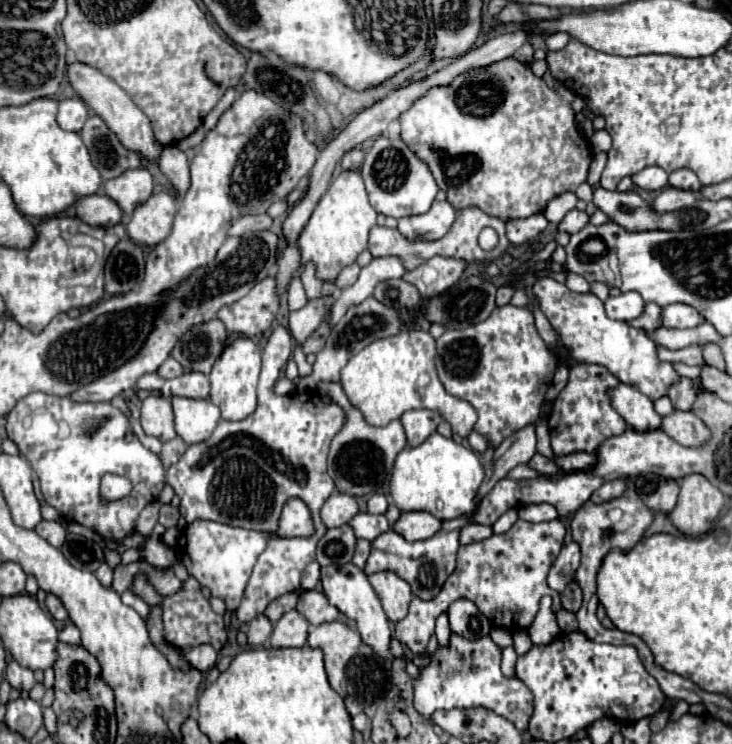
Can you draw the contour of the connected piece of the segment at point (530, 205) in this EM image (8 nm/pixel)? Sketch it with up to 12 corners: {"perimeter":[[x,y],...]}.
{"perimeter":[[499,60],[401,138],[447,200],[527,218],[587,180],[565,86]]}

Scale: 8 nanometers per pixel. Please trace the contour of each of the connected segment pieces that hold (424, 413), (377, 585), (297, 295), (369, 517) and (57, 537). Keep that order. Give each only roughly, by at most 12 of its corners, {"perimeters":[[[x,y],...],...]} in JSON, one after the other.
{"perimeters":[[[435,410],[401,416],[409,446],[425,442],[441,424]],[[393,572],[369,576],[385,616],[407,616],[413,594]],[[295,276],[287,288],[289,310],[307,304],[301,280]],[[369,512],[351,520],[357,538],[373,542],[391,528],[385,516]],[[41,520],[35,532],[55,548],[65,542],[61,522]]]}

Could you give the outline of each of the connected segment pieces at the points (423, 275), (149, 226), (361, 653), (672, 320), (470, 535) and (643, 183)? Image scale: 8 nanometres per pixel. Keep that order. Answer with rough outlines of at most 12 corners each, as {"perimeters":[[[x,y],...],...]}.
{"perimeters":[[[435,256],[403,280],[429,296],[463,276],[465,260]],[[153,194],[135,208],[127,234],[155,246],[169,236],[175,196]],[[347,624],[311,626],[351,716],[389,690],[381,656]],[[687,304],[665,306],[663,326],[693,328],[703,316]],[[467,524],[461,530],[461,544],[485,540],[491,526]],[[657,166],[643,168],[633,176],[643,190],[661,190],[667,172]]]}

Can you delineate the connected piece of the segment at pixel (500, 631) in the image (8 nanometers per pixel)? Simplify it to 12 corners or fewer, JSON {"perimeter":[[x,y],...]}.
{"perimeter":[[493,628],[491,638],[501,648],[513,644],[513,634]]}

